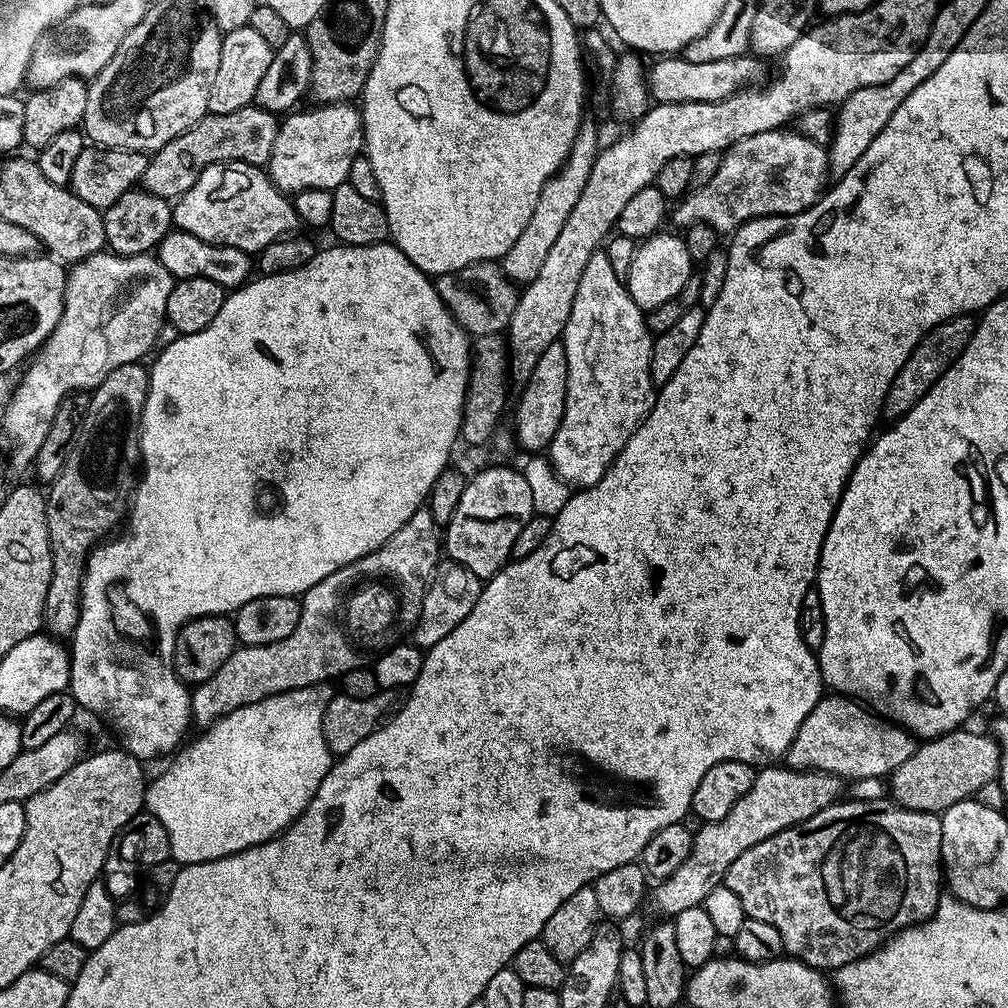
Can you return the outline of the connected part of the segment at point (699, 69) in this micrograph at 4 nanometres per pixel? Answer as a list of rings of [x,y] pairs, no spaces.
[[[668,54],[647,69],[648,94],[657,104],[693,104],[694,102],[722,102],[741,88],[763,81],[763,59],[752,54],[738,58],[722,58],[719,62],[690,62],[683,55]]]

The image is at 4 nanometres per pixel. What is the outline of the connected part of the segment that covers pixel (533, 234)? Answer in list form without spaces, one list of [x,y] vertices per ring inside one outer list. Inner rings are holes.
[[[588,122],[581,123],[578,134],[574,138],[574,146],[570,146],[570,154],[565,158],[560,171],[546,182],[546,186],[542,186],[542,194],[538,194],[538,206],[534,206],[534,214],[530,214],[530,222],[526,222],[522,234],[518,234],[514,246],[510,246],[510,250],[502,258],[504,273],[513,284],[523,286],[538,278],[538,270],[542,270],[542,265],[546,263],[546,254],[550,254],[558,233],[562,231],[562,226],[566,226],[566,218],[570,218],[570,210],[574,210],[575,203],[582,195],[586,178],[590,178],[590,170],[594,168],[596,154],[601,147],[602,141],[596,133],[595,126]]]

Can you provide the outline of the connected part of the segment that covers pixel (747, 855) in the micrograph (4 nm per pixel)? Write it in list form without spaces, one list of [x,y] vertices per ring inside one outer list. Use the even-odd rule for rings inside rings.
[[[845,799],[843,802],[834,803],[826,810],[814,814],[808,820],[802,821],[797,827],[782,830],[778,834],[766,838],[766,842],[758,842],[758,846],[750,846],[750,850],[745,850],[730,865],[730,870],[726,870],[723,884],[730,890],[734,890],[734,894],[742,902],[742,910],[747,919],[767,922],[768,925],[774,926],[774,930],[778,930],[778,934],[782,934],[784,951],[791,959],[800,960],[812,968],[835,970],[850,962],[860,960],[864,956],[869,956],[885,940],[892,939],[902,929],[922,924],[936,913],[936,907],[942,895],[941,854],[942,822],[937,813],[908,810],[891,799],[875,800],[874,802]]]

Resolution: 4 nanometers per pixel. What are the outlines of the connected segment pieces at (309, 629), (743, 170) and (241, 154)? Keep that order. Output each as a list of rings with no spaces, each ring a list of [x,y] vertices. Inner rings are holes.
[[[417,510],[412,517],[406,522],[406,526],[402,526],[402,530],[398,530],[398,534],[394,534],[382,546],[378,546],[378,550],[374,550],[370,554],[366,554],[362,558],[358,558],[358,562],[350,562],[346,566],[342,566],[342,570],[334,570],[334,574],[330,574],[326,578],[322,578],[322,582],[318,582],[318,586],[314,586],[309,592],[304,593],[300,600],[300,617],[298,618],[298,626],[294,626],[294,634],[290,634],[290,638],[282,638],[282,642],[270,642],[266,646],[240,646],[235,652],[230,654],[230,658],[226,658],[226,662],[222,662],[222,666],[218,666],[218,670],[204,684],[195,685],[191,689],[192,693],[192,717],[191,719],[200,726],[213,724],[220,717],[230,714],[234,710],[238,710],[242,706],[246,706],[250,702],[258,702],[267,696],[274,694],[282,694],[289,692],[295,688],[305,688],[311,684],[322,684],[325,682],[335,681],[337,678],[344,676],[346,670],[354,670],[355,668],[365,667],[373,658],[385,652],[387,648],[391,648],[393,644],[401,639],[400,636],[412,628],[415,620],[419,616],[419,610],[423,602],[423,588],[426,578],[430,575],[434,566],[442,560],[442,536],[438,531],[438,525],[434,522],[434,518],[426,510]]]
[[[775,128],[762,134],[750,134],[750,138],[742,138],[724,149],[714,178],[710,178],[706,186],[691,189],[671,209],[670,220],[680,230],[705,224],[718,234],[731,234],[754,218],[804,212],[820,199],[829,180],[825,145],[795,130]]]
[[[255,103],[246,105],[242,110],[230,110],[230,114],[203,116],[190,130],[175,136],[166,142],[166,146],[151,153],[142,181],[143,191],[172,202],[186,194],[186,190],[194,186],[198,174],[202,174],[202,170],[211,164],[246,162],[257,166],[267,165],[279,129],[277,113],[258,108]]]

